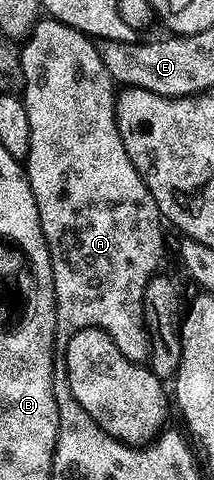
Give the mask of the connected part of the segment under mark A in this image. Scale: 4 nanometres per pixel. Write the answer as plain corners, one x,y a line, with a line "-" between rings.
45,16
33,26
28,37
20,47
21,67
23,76
20,81
25,85
23,97
27,116
31,120
31,148
27,159
27,173
31,192
35,196
35,204
39,208
39,224
43,228
43,236
47,240
51,272
53,273
53,295
57,301
57,329
62,335
74,334
88,326
100,326
111,336
113,343
133,362
144,363
149,357
149,329
145,326
145,309
143,308
143,292
147,288
149,279
158,273
161,257
165,254
165,234
161,231
163,219
161,209
155,204
147,184
139,176
135,164
131,164
131,156
127,156
127,148
123,148
123,140
119,136
117,115
115,113
115,83
103,60
97,51
97,42
89,35
63,24
59,20

